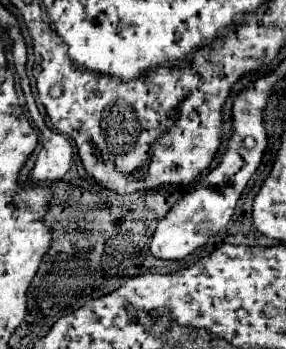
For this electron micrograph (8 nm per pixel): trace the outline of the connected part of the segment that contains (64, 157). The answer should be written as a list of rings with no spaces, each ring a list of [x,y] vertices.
[[[40,125],[40,131],[44,135],[44,141],[36,165],[32,169],[32,179],[36,183],[60,181],[72,167],[72,145],[64,135],[54,133],[44,125]]]

